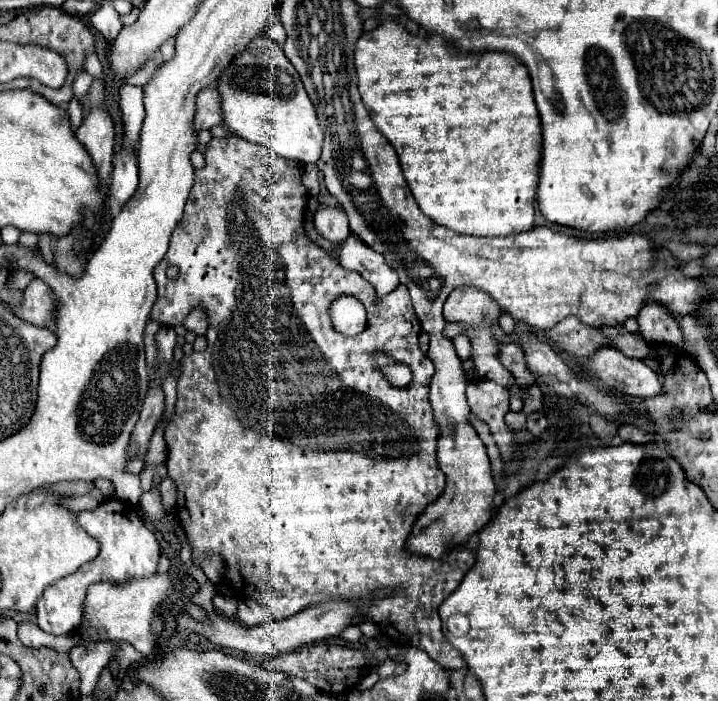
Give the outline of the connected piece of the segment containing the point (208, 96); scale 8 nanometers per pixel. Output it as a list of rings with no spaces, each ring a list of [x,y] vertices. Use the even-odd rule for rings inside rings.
[[[206,88],[202,92],[198,92],[196,98],[196,114],[194,114],[194,132],[200,130],[210,130],[212,126],[218,126],[222,122],[220,116],[220,98],[216,88]]]

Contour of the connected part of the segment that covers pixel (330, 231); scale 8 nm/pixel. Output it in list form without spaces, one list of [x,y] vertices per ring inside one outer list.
[[[322,204],[314,214],[314,226],[316,230],[330,242],[340,244],[348,238],[348,218],[340,206],[328,206]]]

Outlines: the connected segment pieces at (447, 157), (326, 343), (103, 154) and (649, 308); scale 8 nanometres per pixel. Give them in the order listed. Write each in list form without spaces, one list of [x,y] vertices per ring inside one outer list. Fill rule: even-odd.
[[[386,20],[378,24],[372,32],[360,34],[354,50],[354,62],[356,62],[356,72],[358,72],[358,88],[362,94],[362,100],[366,108],[370,110],[372,120],[376,122],[376,128],[392,142],[404,178],[420,206],[420,210],[430,216],[436,224],[442,224],[454,232],[460,234],[476,234],[476,236],[508,236],[514,232],[530,230],[534,226],[534,198],[536,198],[536,184],[538,184],[538,162],[540,162],[540,118],[538,110],[534,104],[534,94],[532,94],[532,82],[528,76],[526,66],[512,54],[500,54],[500,52],[476,52],[476,54],[464,54],[460,60],[454,60],[448,46],[432,40],[432,38],[416,38],[406,32],[400,24],[394,20]]]
[[[228,136],[228,138],[212,138],[206,144],[204,152],[204,168],[194,172],[194,186],[190,190],[190,196],[186,200],[182,220],[174,228],[170,236],[170,248],[164,256],[164,260],[158,264],[154,270],[154,278],[157,284],[157,299],[151,311],[151,319],[160,322],[162,326],[174,327],[182,324],[187,313],[196,306],[204,306],[206,312],[210,314],[210,326],[206,332],[208,338],[208,348],[204,352],[188,354],[182,358],[182,382],[178,390],[178,400],[176,400],[176,412],[172,416],[170,426],[164,432],[166,444],[168,444],[168,476],[174,478],[178,486],[178,502],[176,502],[176,516],[182,522],[182,528],[186,536],[190,538],[192,544],[192,564],[202,568],[204,560],[210,560],[212,556],[220,556],[224,560],[224,580],[232,586],[232,592],[236,597],[255,598],[260,602],[274,620],[286,620],[294,616],[296,612],[304,610],[308,604],[318,604],[326,602],[332,598],[362,598],[376,588],[382,588],[384,592],[390,588],[396,588],[396,596],[388,596],[384,600],[376,600],[374,604],[366,606],[366,616],[372,618],[378,628],[392,638],[398,644],[398,634],[406,636],[410,644],[422,648],[428,652],[428,656],[438,662],[442,668],[462,668],[464,660],[452,644],[442,634],[442,624],[438,616],[438,606],[442,604],[444,598],[450,596],[462,582],[464,574],[468,568],[474,564],[474,550],[470,546],[462,546],[458,550],[452,550],[444,560],[428,560],[422,556],[406,554],[404,552],[404,542],[406,536],[412,530],[412,524],[416,518],[426,510],[428,504],[438,500],[446,488],[446,474],[442,474],[438,466],[436,454],[414,454],[410,458],[396,458],[396,444],[394,442],[406,442],[406,440],[436,440],[436,424],[432,420],[432,408],[428,402],[428,384],[434,374],[434,364],[432,360],[420,352],[418,346],[418,334],[420,334],[420,322],[414,314],[410,294],[406,286],[398,286],[390,294],[382,296],[380,300],[376,298],[374,286],[362,278],[362,274],[354,270],[344,270],[338,260],[322,250],[314,240],[308,238],[305,231],[304,208],[306,208],[306,188],[302,184],[302,162],[286,160],[282,156],[276,156],[272,150],[266,150],[266,146],[252,144],[248,140],[242,140],[238,136]],[[168,266],[178,266],[178,276],[170,280],[166,276]],[[336,294],[352,294],[356,296],[366,312],[368,312],[368,328],[362,330],[356,336],[342,336],[332,328],[332,322],[328,318],[328,304],[334,300]],[[374,350],[384,350],[390,354],[396,362],[404,362],[412,366],[414,378],[408,388],[395,388],[390,386],[390,382],[380,374],[376,362],[370,358]],[[360,452],[368,454],[378,454],[378,456],[392,456],[392,458],[368,458],[362,456]]]
[[[92,108],[82,126],[76,132],[78,142],[86,148],[90,158],[94,160],[100,186],[108,180],[112,172],[112,156],[114,156],[114,122],[110,114],[102,108]]]
[[[646,302],[638,312],[638,324],[640,324],[640,334],[646,342],[682,346],[678,320],[664,304]]]

